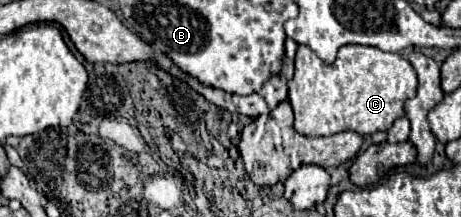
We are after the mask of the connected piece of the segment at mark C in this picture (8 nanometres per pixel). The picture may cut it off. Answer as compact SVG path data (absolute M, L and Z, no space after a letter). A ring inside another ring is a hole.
M299 46L289 90L295 130L299 134L331 136L351 130L361 136L371 136L375 132L387 132L393 122L403 116L403 102L417 94L417 74L401 54L371 46L343 46L329 66L325 66L309 46Z

